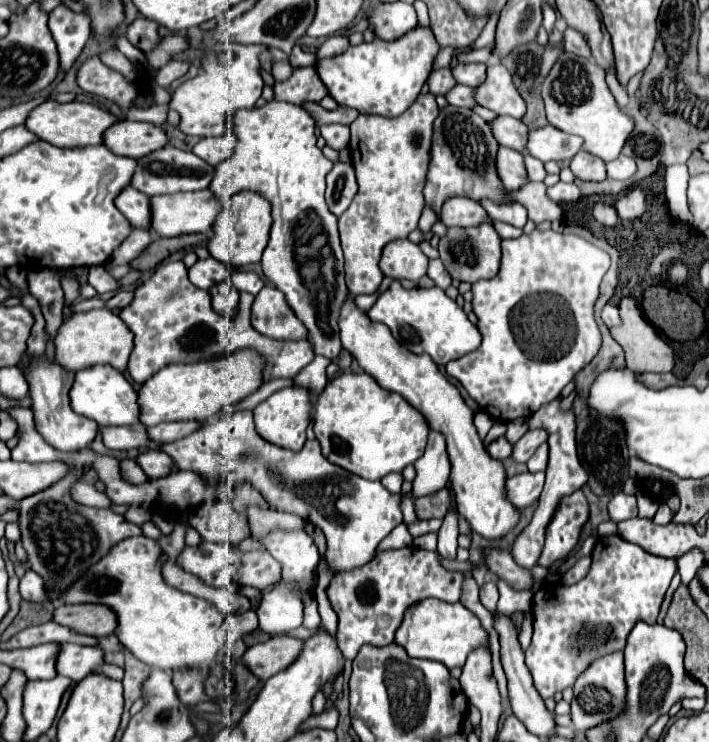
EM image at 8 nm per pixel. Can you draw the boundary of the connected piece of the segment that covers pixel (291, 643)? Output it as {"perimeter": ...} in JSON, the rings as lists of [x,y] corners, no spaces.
{"perimeter":[[[278,635],[270,637],[264,643],[256,643],[246,649],[242,655],[242,661],[256,673],[262,681],[268,677],[284,671],[292,661],[296,661],[298,653],[302,653],[304,639],[288,637],[288,635]]]}

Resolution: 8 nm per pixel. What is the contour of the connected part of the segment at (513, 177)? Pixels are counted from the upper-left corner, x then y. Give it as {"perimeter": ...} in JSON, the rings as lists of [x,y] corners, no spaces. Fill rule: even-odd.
{"perimeter":[[[500,147],[496,157],[496,167],[498,167],[500,181],[504,183],[508,191],[518,191],[522,185],[530,181],[526,165],[524,165],[524,155],[514,149]]]}

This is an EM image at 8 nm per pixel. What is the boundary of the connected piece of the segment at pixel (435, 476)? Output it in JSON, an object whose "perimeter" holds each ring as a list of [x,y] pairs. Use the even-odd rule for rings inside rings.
{"perimeter":[[[430,433],[428,445],[424,455],[414,463],[416,467],[416,479],[412,487],[414,497],[430,495],[442,487],[446,487],[446,481],[450,477],[450,461],[446,453],[446,441],[442,433]]]}

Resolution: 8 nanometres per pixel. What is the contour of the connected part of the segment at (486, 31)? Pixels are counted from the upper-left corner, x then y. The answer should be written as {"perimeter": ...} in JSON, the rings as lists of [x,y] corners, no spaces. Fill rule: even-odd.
{"perimeter":[[[494,13],[494,15],[490,16],[479,37],[469,46],[472,50],[484,48],[493,43],[498,19],[499,13]]]}

